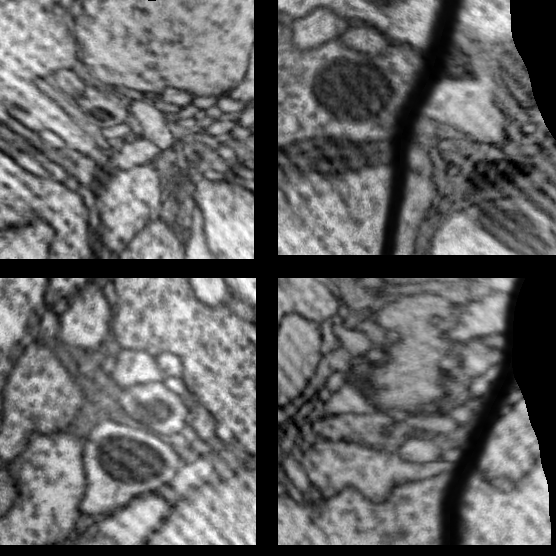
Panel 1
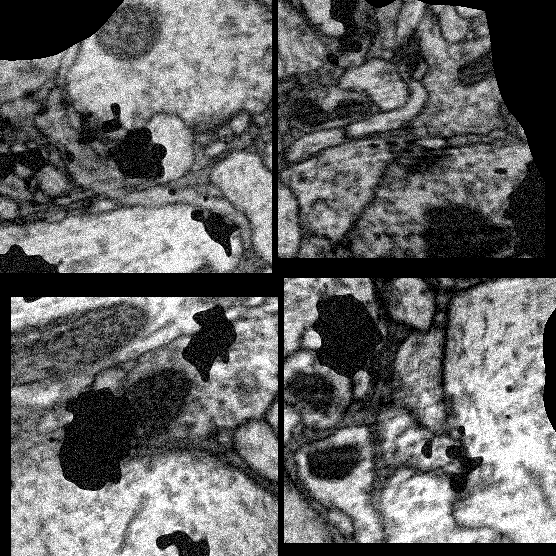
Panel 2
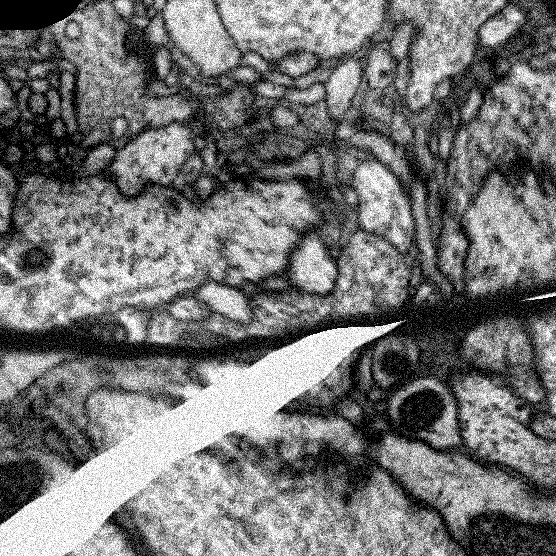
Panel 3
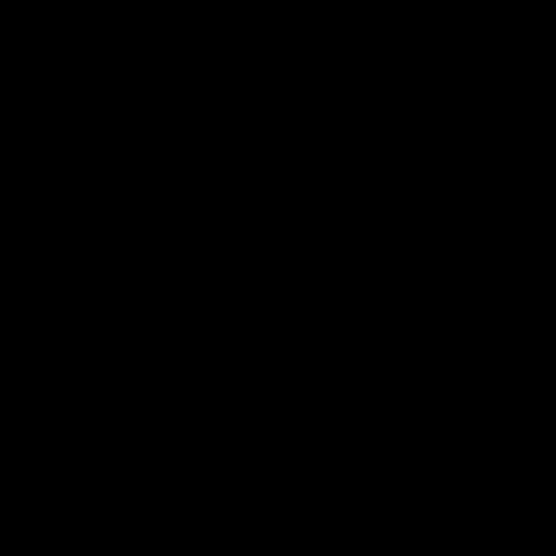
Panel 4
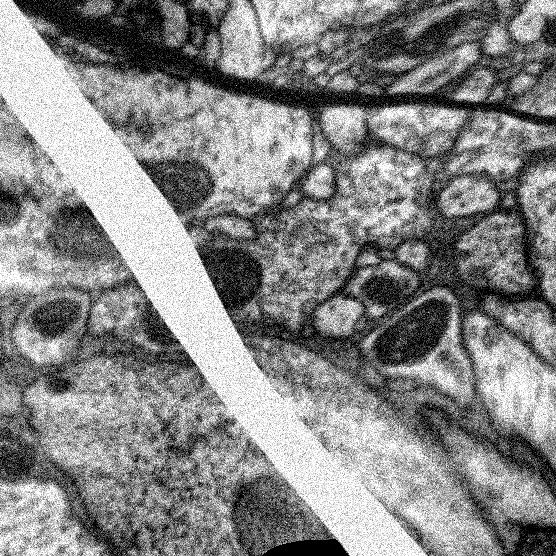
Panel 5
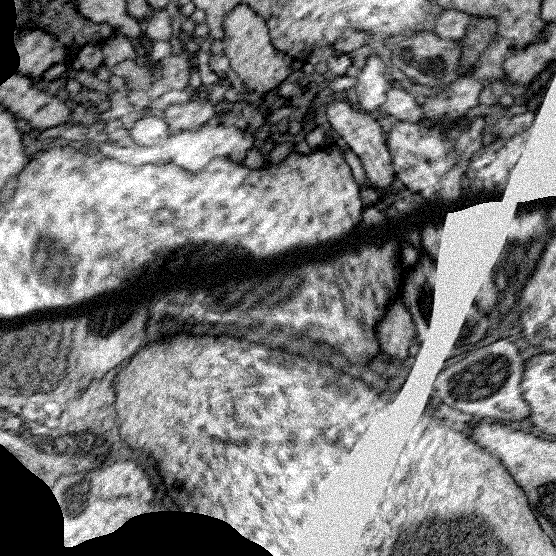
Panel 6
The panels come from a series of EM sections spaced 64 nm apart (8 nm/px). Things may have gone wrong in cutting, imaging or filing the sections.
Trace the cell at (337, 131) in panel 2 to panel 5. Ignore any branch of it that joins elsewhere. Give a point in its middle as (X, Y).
(430, 78)

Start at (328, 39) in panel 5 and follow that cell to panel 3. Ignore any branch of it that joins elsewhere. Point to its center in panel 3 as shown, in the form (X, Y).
(296, 65)

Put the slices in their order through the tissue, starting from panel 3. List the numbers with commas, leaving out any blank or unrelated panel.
3, 1, 6, 5, 2

